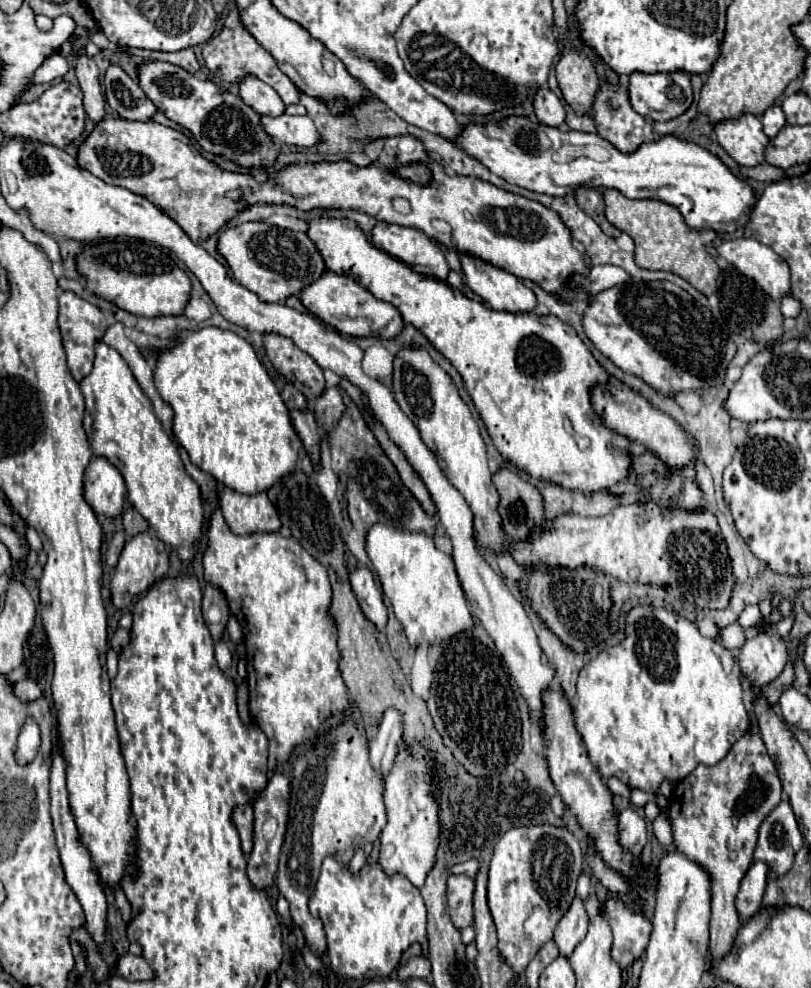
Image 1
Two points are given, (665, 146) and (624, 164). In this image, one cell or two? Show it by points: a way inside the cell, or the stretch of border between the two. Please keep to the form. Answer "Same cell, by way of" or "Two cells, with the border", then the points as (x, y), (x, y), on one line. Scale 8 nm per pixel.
Same cell, by way of (644, 155)

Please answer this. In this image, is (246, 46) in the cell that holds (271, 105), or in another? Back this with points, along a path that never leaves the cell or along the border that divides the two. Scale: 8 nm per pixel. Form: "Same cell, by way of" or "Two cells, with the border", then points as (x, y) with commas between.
Two cells, with the border (239, 84), (243, 76), (247, 74), (255, 75), (259, 80), (264, 81), (266, 85), (270, 85), (280, 95), (280, 99), (282, 99), (285, 105)

